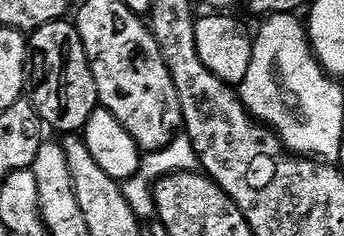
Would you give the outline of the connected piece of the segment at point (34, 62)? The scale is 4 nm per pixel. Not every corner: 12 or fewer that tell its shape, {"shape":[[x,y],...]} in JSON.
{"shape":[[76,23],[27,40],[27,99],[42,125],[77,134],[98,108]]}

